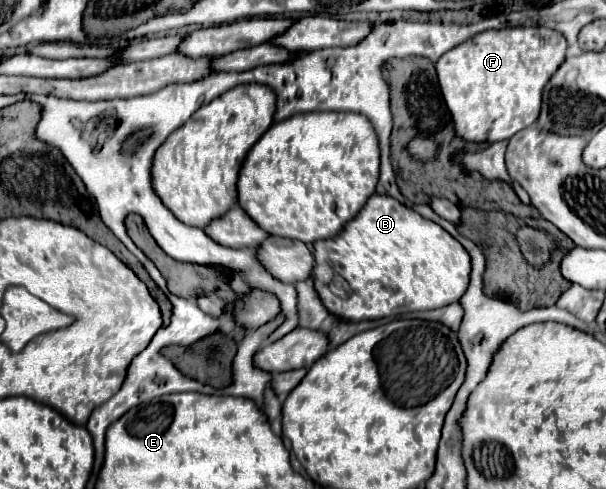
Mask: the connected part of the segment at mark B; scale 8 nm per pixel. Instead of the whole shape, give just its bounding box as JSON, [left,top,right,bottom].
[312,194,470,322]

